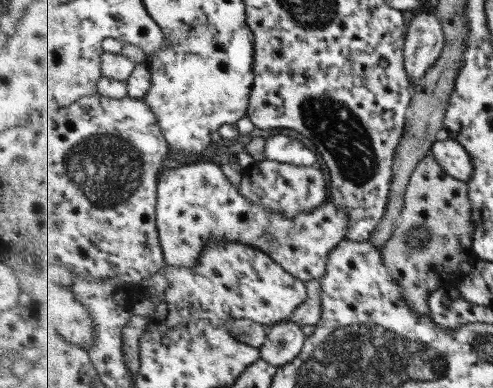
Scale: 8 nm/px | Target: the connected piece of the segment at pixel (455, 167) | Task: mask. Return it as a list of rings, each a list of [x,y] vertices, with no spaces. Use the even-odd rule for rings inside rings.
[[[443,135],[434,142],[431,153],[449,176],[466,183],[470,181],[474,173],[473,161],[460,142]]]

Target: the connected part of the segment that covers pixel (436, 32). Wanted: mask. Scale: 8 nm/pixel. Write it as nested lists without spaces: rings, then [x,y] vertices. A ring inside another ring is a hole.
[[[424,12],[410,21],[404,46],[404,65],[410,80],[423,79],[436,66],[446,45],[444,28],[437,13]]]

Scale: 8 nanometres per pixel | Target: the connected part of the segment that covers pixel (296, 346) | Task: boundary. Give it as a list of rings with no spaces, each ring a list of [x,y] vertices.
[[[289,320],[268,327],[265,344],[261,350],[261,359],[279,368],[299,357],[307,336],[303,334],[301,325]]]

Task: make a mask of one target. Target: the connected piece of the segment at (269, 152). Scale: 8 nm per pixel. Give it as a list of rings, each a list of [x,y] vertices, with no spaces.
[[[276,134],[266,140],[264,149],[265,157],[285,164],[294,164],[297,166],[317,166],[317,156],[311,148],[307,148],[301,140],[286,136],[285,134]]]

